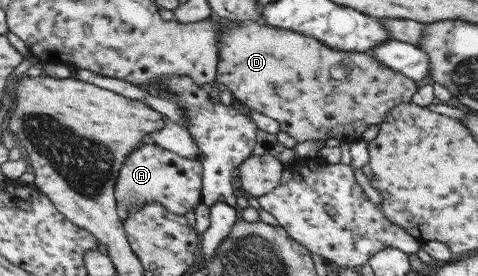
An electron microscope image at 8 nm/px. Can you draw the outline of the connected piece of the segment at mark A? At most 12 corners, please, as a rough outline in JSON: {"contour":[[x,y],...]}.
{"contour":[[151,142],[118,169],[126,216],[145,203],[185,215],[200,202],[202,165]]}

